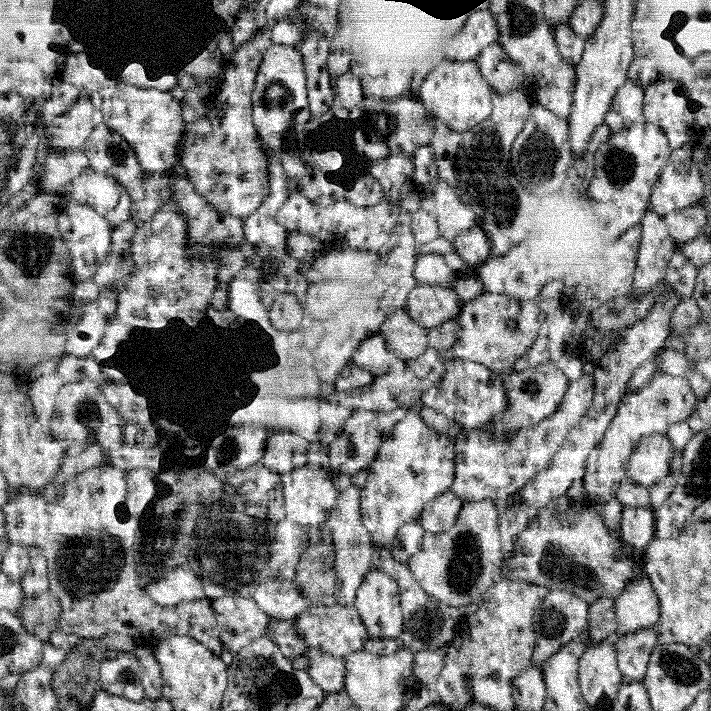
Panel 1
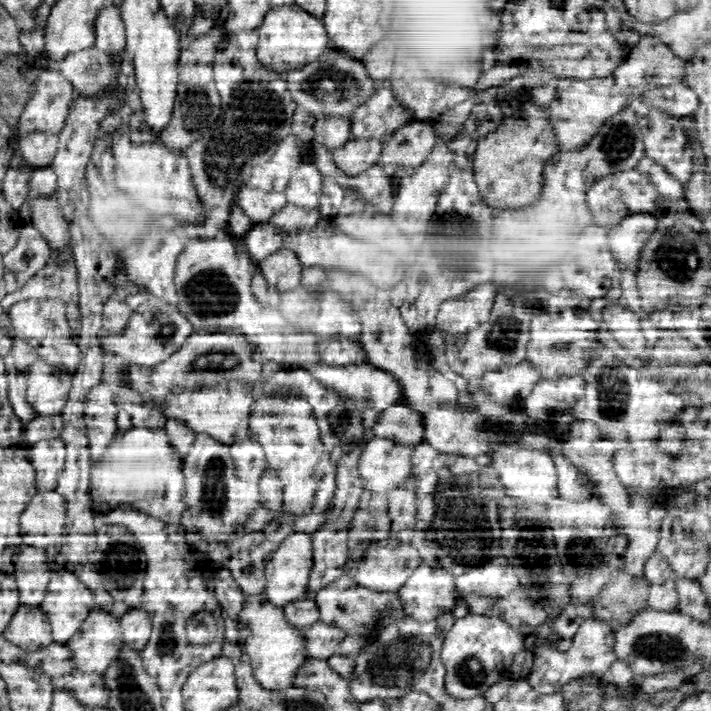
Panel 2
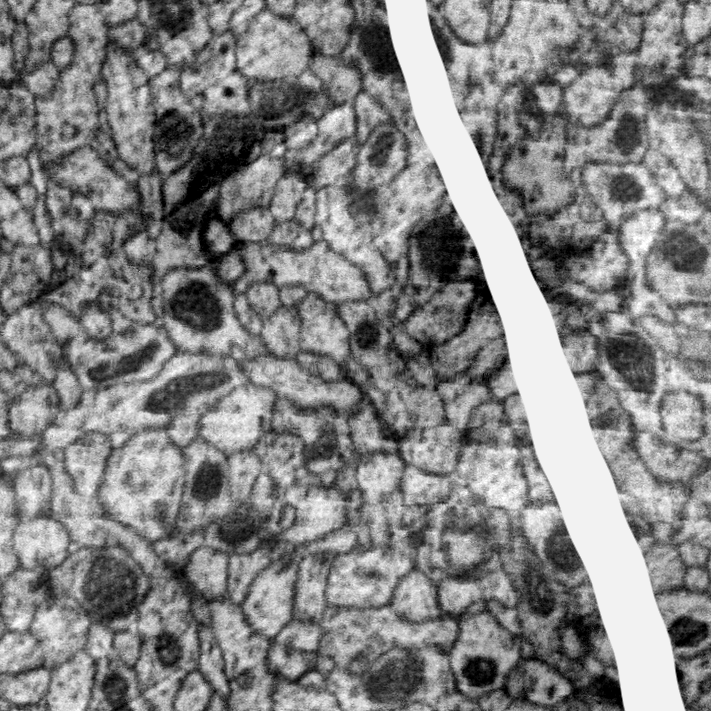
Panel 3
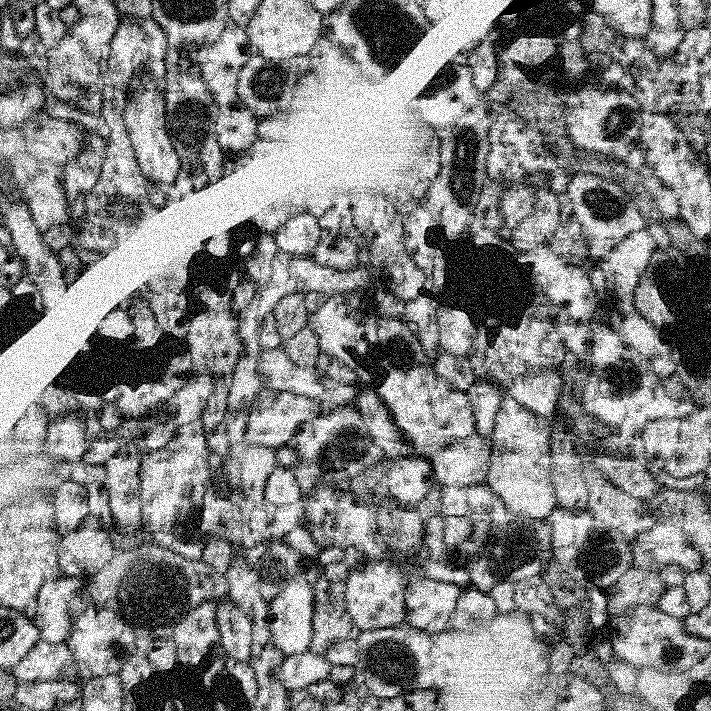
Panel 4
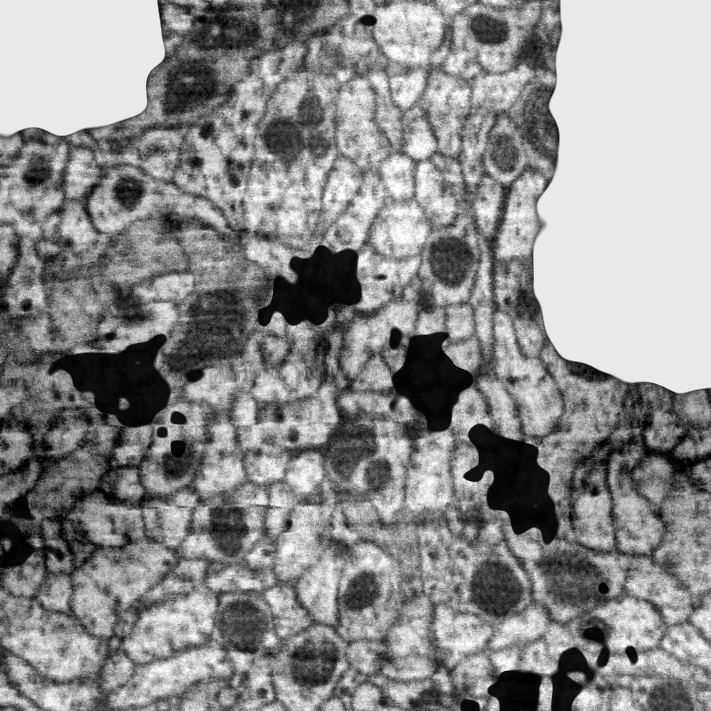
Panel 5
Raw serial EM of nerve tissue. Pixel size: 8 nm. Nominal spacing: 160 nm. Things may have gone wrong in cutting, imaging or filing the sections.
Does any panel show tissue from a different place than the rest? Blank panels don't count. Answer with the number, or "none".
none

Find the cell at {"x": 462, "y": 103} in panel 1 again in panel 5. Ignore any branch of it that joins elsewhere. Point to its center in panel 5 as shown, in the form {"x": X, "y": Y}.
{"x": 406, "y": 30}

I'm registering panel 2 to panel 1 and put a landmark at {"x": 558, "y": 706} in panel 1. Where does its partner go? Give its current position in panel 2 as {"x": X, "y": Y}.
{"x": 106, "y": 640}

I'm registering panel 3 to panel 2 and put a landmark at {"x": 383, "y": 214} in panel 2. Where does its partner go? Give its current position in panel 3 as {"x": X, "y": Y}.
{"x": 359, "y": 226}

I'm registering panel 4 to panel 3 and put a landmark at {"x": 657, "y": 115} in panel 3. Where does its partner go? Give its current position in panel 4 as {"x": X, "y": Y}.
{"x": 654, "y": 135}

